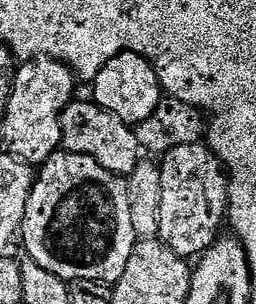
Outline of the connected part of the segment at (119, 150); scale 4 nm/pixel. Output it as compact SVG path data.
M74 99L66 106L61 115L61 148L67 152L83 154L95 158L99 166L111 170L116 176L128 177L141 165L143 153L140 135L127 123L111 114L106 108L100 108L92 99Z

